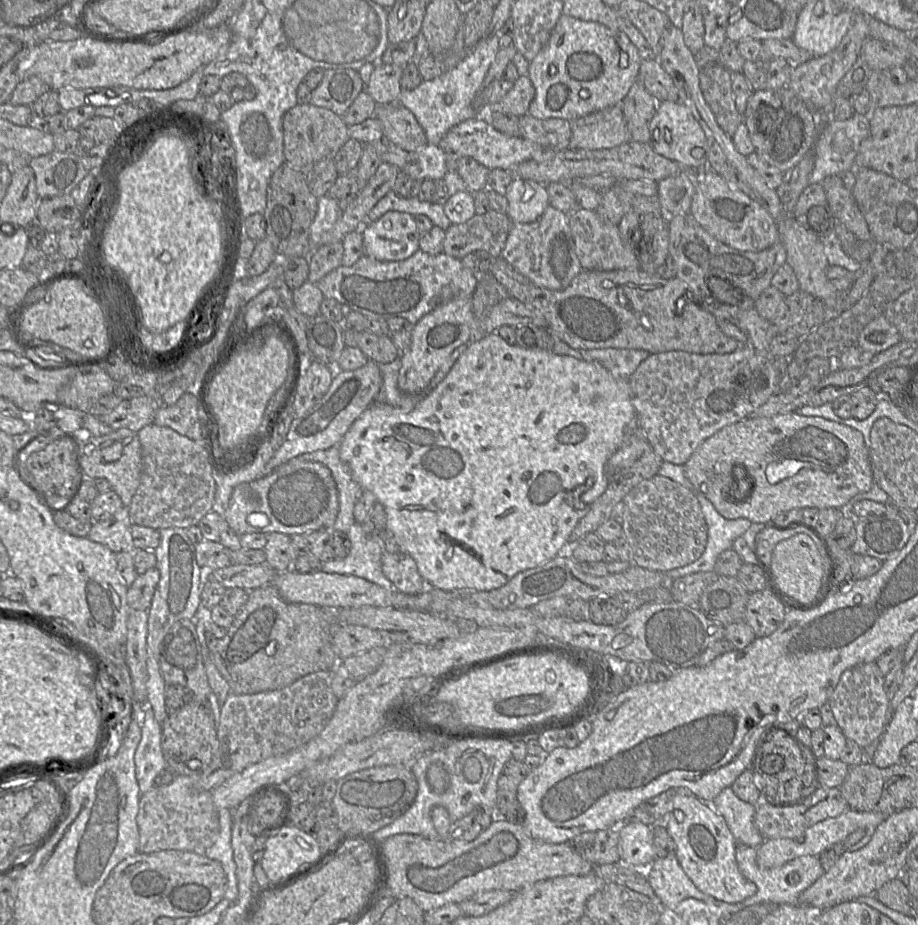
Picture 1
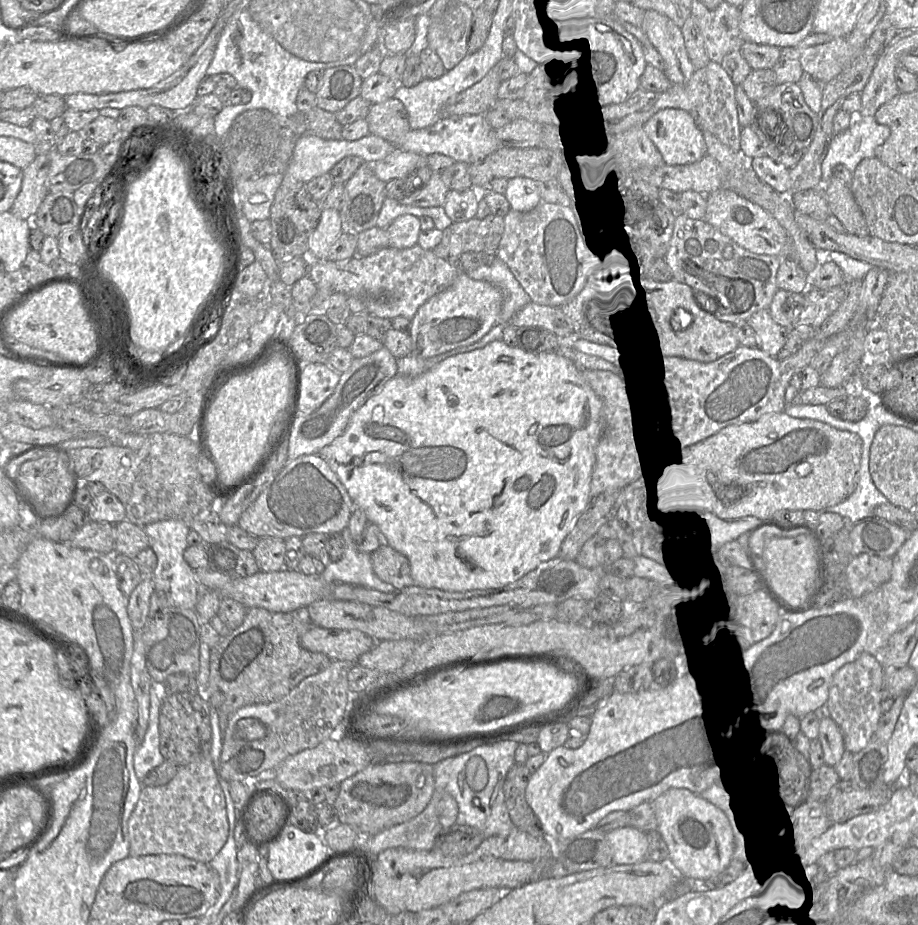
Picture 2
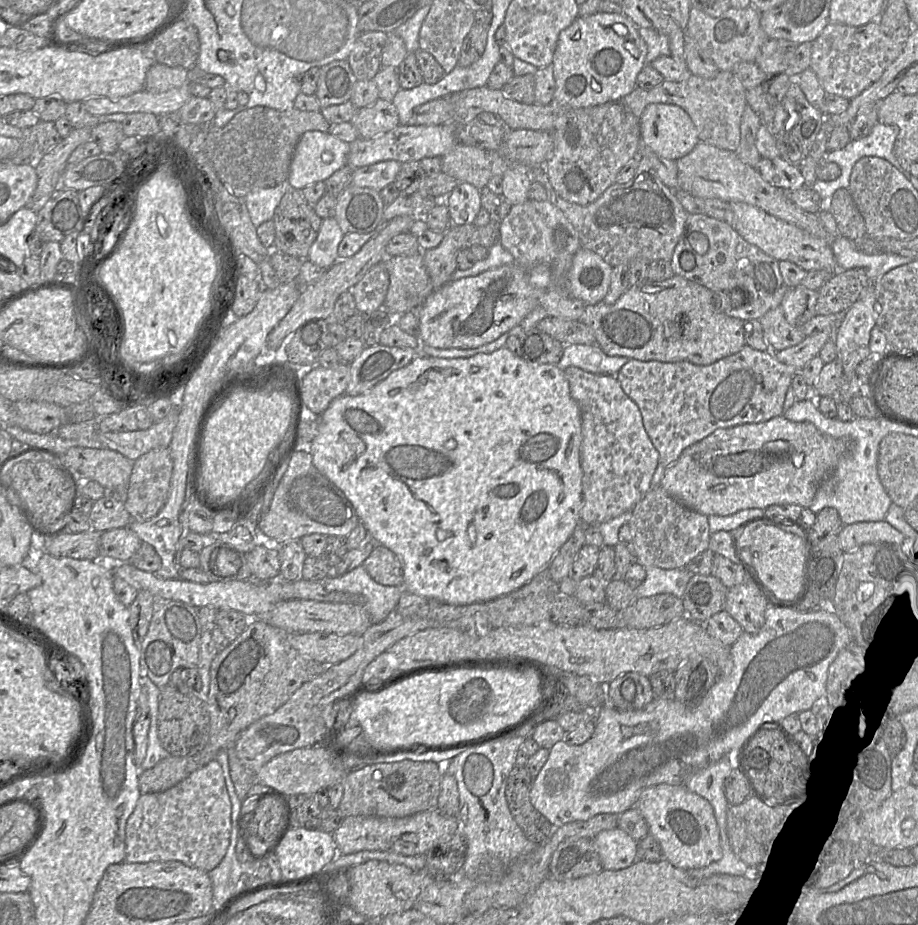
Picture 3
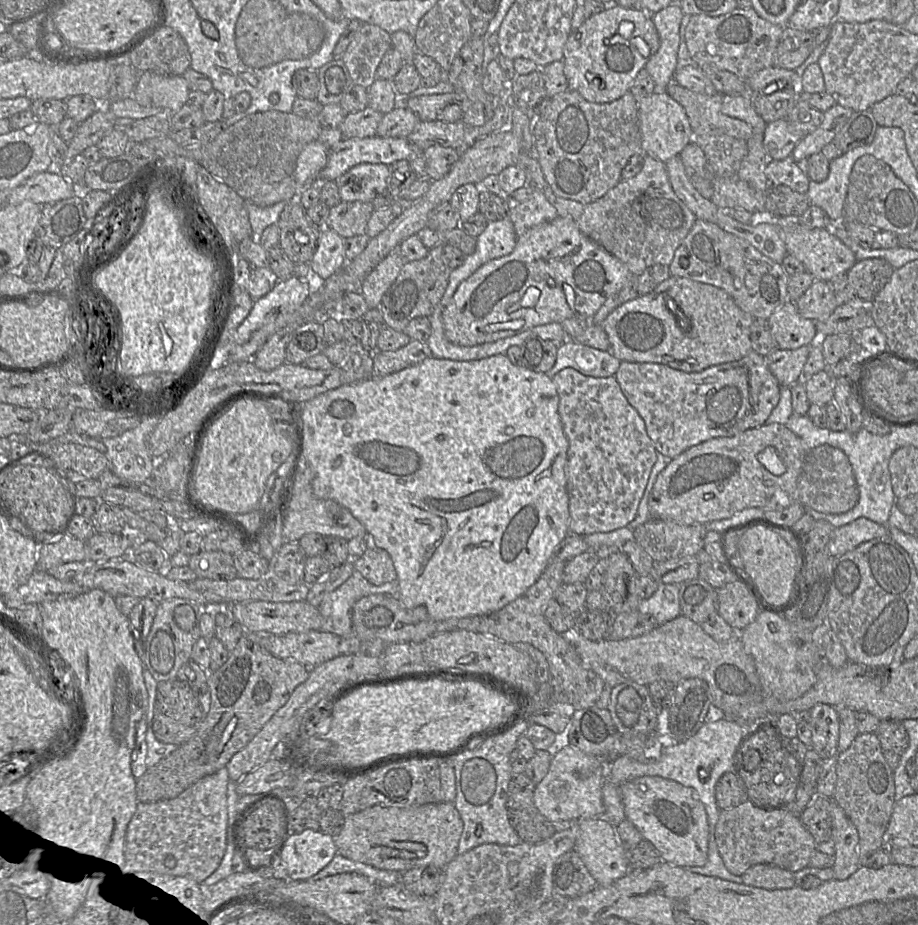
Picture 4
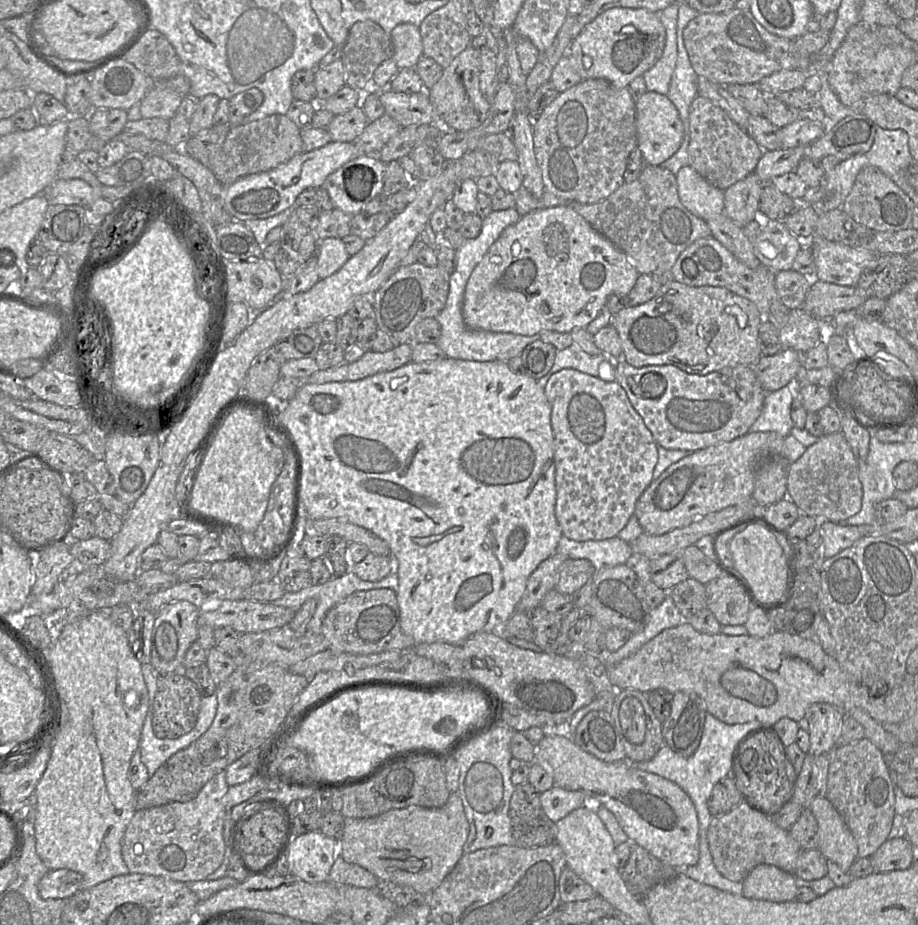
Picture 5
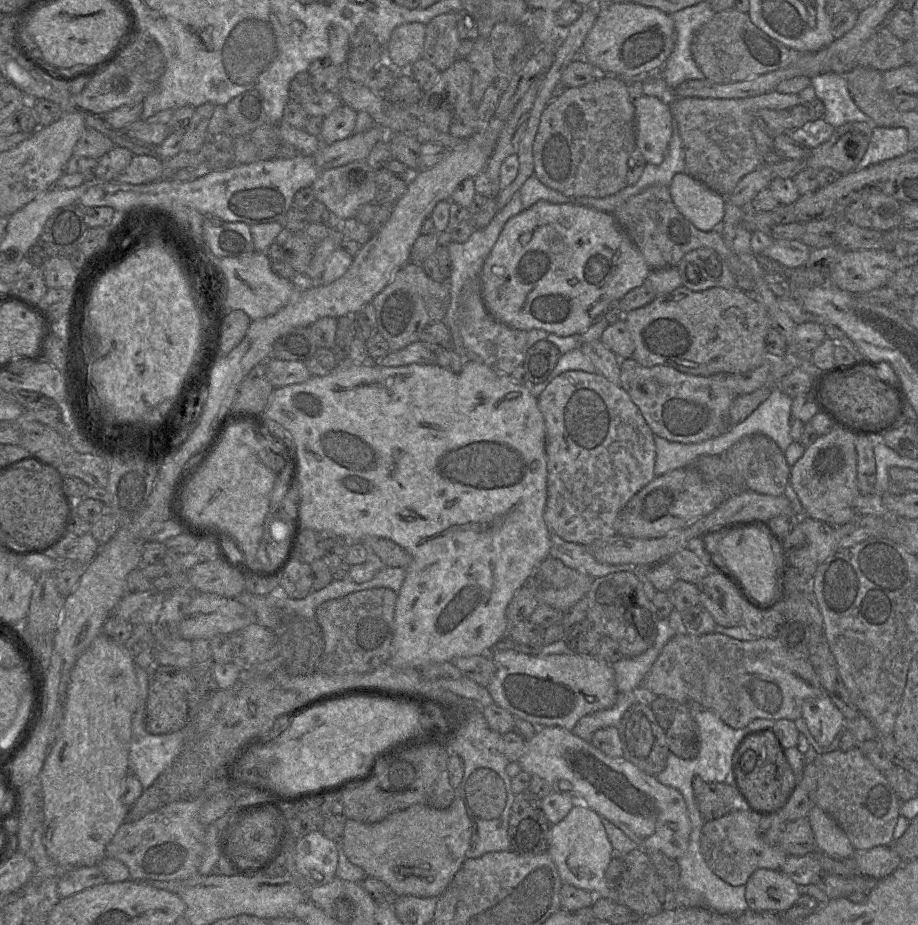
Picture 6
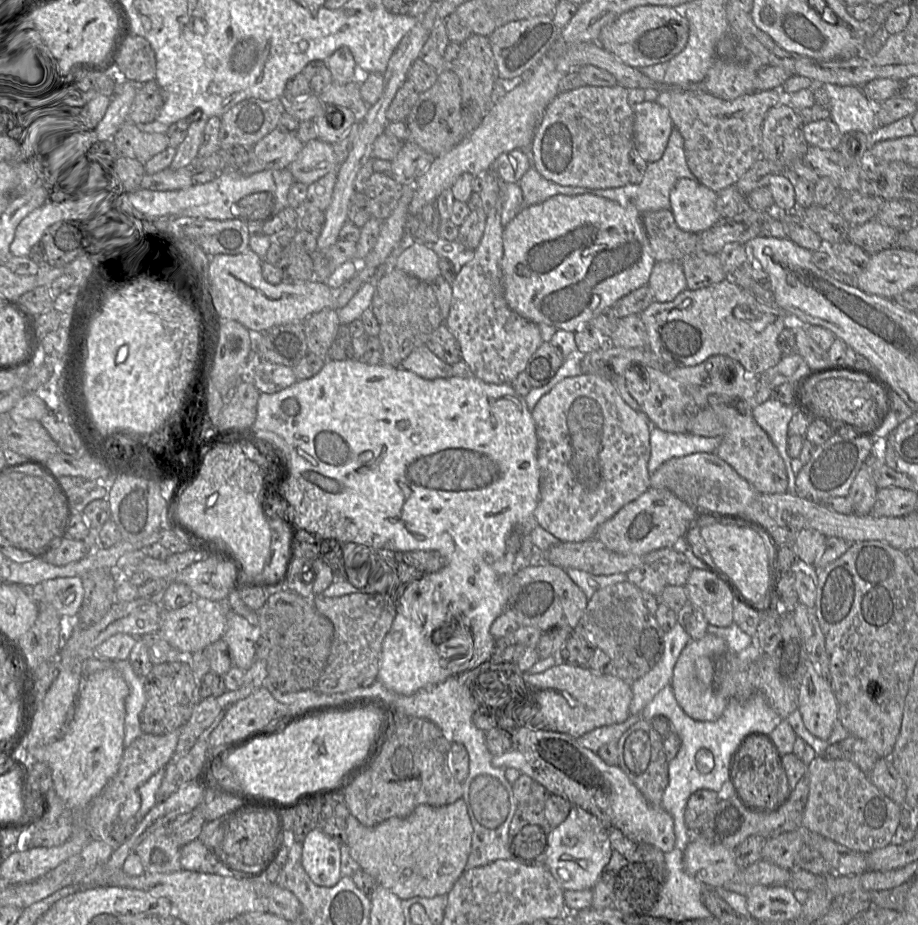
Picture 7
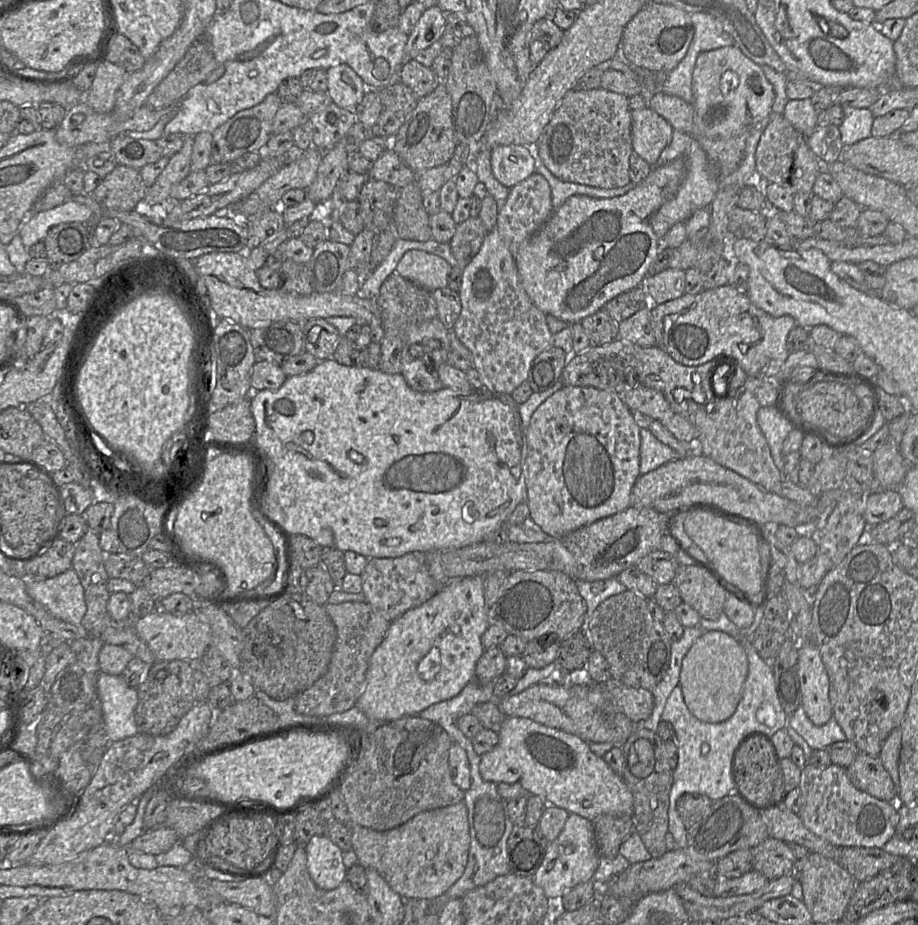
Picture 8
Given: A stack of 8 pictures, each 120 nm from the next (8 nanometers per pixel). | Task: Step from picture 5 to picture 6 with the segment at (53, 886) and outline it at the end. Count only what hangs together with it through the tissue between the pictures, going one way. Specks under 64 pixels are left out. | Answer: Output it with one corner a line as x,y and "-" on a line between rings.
98,866
76,867
58,880
57,892
61,899
102,883
106,881

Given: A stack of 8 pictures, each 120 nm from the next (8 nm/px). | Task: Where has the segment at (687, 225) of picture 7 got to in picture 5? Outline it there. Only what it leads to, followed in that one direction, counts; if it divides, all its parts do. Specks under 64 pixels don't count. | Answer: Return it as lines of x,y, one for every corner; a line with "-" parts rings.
690,165
678,171
676,181
681,203
693,215
707,221
724,214
724,191
710,184

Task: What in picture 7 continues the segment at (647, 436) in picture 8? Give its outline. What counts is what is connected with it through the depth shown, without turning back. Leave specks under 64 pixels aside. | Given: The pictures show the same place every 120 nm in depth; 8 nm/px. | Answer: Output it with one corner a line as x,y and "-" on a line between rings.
651,426
648,471
651,475
660,465
675,457
698,452
715,452
721,440
721,436
705,437
690,433
671,433

